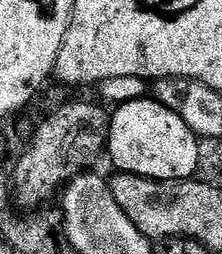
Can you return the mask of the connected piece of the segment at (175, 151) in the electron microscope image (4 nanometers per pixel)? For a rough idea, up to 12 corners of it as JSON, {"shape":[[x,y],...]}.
{"shape":[[155,98],[111,112],[107,158],[147,179],[197,174],[201,140]]}

